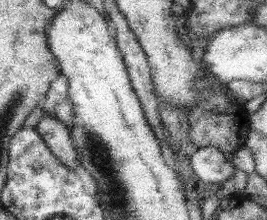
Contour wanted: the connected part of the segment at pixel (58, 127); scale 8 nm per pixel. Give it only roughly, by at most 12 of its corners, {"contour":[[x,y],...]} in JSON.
{"contour":[[43,109],[35,131],[72,171],[79,162],[70,130]]}

